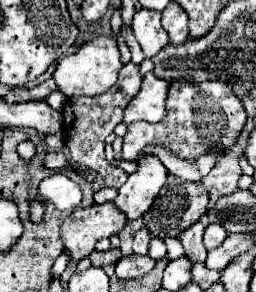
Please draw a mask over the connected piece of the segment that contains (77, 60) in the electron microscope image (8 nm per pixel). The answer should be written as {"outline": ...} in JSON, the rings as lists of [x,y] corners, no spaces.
{"outline":[[[98,35],[98,37],[90,39],[88,43],[84,43],[76,53],[60,59],[60,63],[54,71],[54,81],[66,97],[100,95],[116,83],[120,69],[122,69],[122,61],[120,61],[120,51],[118,51],[116,39],[110,35]]]}

